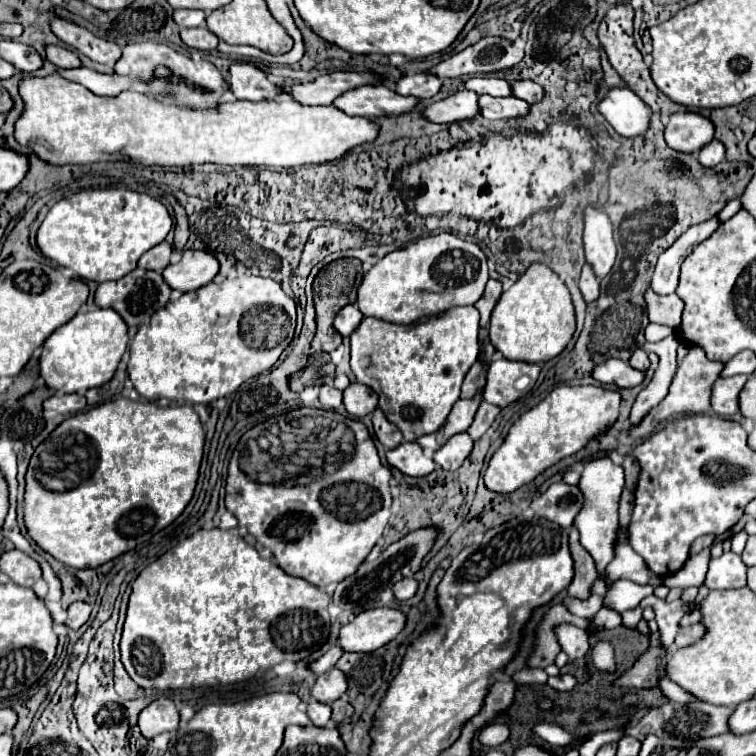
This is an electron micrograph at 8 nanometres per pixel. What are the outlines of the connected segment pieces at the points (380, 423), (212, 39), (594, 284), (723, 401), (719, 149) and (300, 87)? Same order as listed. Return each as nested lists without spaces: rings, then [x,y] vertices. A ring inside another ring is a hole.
[[[380,408],[374,410],[372,414],[372,424],[374,424],[374,432],[376,438],[380,440],[380,444],[388,450],[396,448],[402,442],[402,432],[398,432],[398,428],[394,428],[394,424],[390,424],[384,416],[384,412]]]
[[[182,28],[180,38],[196,50],[214,50],[218,46],[218,38],[208,28]]]
[[[586,264],[582,268],[582,276],[580,276],[580,292],[584,296],[586,302],[596,302],[600,296],[600,288],[598,288],[598,280],[594,276],[594,272],[590,272],[590,266]]]
[[[730,376],[718,378],[712,386],[712,410],[722,418],[732,418],[738,414],[738,392],[746,384],[746,376]]]
[[[712,140],[712,142],[708,142],[706,146],[702,146],[702,148],[698,150],[698,160],[700,160],[702,166],[712,168],[712,166],[716,166],[718,162],[724,160],[724,152],[726,152],[724,144],[722,144],[720,140]]]
[[[334,72],[334,74],[318,76],[318,80],[306,84],[294,84],[282,90],[282,94],[286,94],[286,98],[300,102],[304,106],[306,104],[330,106],[342,92],[348,92],[362,84],[366,84],[366,80],[356,72]]]

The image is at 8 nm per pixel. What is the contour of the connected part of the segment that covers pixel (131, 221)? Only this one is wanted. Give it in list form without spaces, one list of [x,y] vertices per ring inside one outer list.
[[[129,188],[82,189],[46,214],[38,230],[38,246],[44,256],[74,270],[86,280],[108,282],[130,274],[140,256],[164,242],[172,228],[172,218],[162,202]]]

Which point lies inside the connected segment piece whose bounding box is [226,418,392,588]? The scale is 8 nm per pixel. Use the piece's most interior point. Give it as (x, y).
(322, 532)

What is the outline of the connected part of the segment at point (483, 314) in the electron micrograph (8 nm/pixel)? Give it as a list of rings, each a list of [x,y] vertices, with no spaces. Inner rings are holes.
[[[488,280],[486,284],[486,290],[482,294],[482,298],[474,304],[478,310],[480,310],[480,326],[488,326],[488,320],[490,320],[490,312],[494,310],[498,298],[502,294],[502,284],[498,280]],[[490,310],[490,312],[488,312]]]

